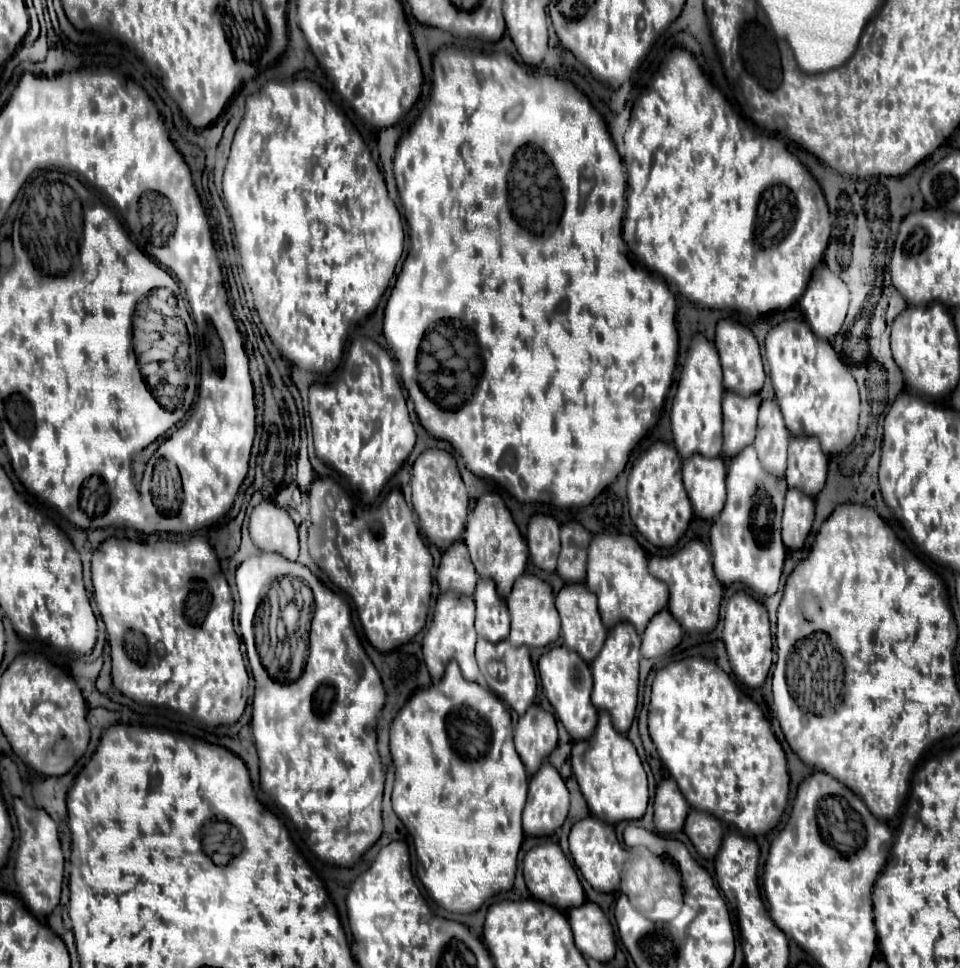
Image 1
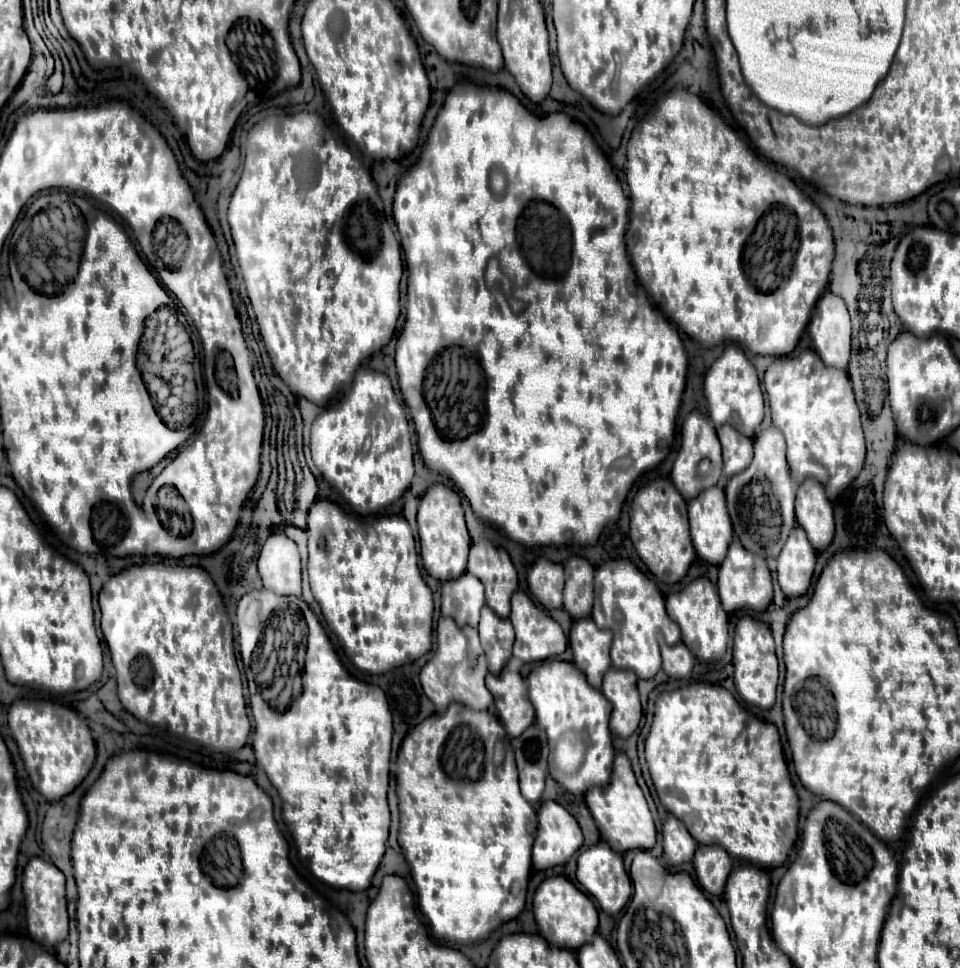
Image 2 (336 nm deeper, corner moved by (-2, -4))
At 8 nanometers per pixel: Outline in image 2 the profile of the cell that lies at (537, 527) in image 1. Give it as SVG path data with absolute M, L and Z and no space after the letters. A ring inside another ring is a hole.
M545 557L537 559L527 573L529 589L533 597L547 609L561 607L563 591L563 567Z

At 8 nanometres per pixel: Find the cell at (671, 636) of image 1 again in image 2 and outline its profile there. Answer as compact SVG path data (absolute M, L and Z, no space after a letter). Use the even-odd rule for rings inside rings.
M677 643L673 647L663 647L661 657L663 657L663 671L671 679L685 679L691 675L695 661L693 661L691 651L687 651L683 643Z

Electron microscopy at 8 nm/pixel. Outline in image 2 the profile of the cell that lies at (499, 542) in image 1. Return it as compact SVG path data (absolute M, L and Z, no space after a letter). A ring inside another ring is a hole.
M481 539L471 545L467 571L485 585L487 605L499 615L509 617L511 595L517 589L517 571L509 553L503 547Z

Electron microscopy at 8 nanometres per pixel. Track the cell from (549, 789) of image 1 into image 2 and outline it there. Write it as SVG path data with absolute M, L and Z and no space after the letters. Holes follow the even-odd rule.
M545 801L537 817L539 827L533 843L533 867L549 869L565 863L583 845L579 823L557 801Z

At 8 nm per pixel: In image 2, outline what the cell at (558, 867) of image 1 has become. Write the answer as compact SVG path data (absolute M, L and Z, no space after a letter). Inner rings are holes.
M563 875L547 877L533 895L533 913L539 927L539 933L553 945L565 949L579 949L589 943L597 931L597 909L593 901L579 891Z

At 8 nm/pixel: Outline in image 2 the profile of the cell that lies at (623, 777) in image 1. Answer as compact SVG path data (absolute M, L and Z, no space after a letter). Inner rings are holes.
M619 751L615 755L611 781L607 787L591 787L585 793L585 803L595 819L595 825L601 833L601 839L609 843L613 851L627 851L627 849L651 849L655 845L655 823L647 805L647 799L635 779L635 773L631 769L629 757Z

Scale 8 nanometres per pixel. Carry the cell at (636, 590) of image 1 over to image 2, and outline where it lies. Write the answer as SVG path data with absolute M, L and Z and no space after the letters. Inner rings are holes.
M611 559L597 567L595 587L605 615L605 627L613 631L611 661L617 669L631 669L641 679L651 679L661 669L661 645L681 641L681 631L665 611L665 601L657 585L629 559Z

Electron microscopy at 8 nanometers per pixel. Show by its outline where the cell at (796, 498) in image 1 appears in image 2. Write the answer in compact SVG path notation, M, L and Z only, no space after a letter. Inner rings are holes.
M793 527L783 551L777 557L777 581L787 597L803 595L813 577L815 549L811 547L803 527Z

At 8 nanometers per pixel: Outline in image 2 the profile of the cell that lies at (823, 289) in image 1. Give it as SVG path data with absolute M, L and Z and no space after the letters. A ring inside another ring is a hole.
M825 291L809 321L813 347L827 367L845 369L851 353L851 317L845 301Z

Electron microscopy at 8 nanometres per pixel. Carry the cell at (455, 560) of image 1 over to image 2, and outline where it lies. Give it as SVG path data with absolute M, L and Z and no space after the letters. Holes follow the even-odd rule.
M463 573L459 579L443 583L441 589L441 615L453 617L459 625L479 623L479 611L485 605L483 583L471 573Z

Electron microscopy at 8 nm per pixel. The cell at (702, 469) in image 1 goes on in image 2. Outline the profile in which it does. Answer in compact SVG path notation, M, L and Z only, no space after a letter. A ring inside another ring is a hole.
M719 485L709 487L703 495L687 501L691 539L695 551L701 559L719 565L733 537L731 519L727 515L727 501L723 499L723 489Z

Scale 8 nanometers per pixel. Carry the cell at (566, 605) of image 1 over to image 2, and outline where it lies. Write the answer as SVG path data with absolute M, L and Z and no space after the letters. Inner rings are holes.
M591 617L587 619L575 619L571 625L571 633L569 633L569 647L573 651L573 663L575 667L579 667L585 675L587 681L599 689L605 671L611 667L611 659L609 659L609 647L611 647L611 631L609 629L599 629Z

